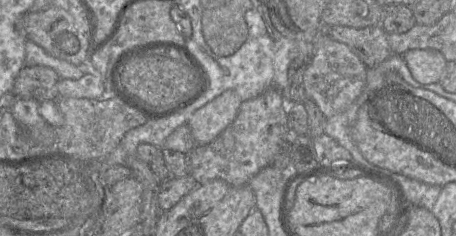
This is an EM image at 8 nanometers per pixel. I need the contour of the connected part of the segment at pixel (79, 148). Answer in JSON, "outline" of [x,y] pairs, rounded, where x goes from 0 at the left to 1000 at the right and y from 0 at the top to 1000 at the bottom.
{"outline":[[[243,398],[219,419],[129,415],[125,445],[140,492],[138,530],[121,542],[125,644],[204,682],[228,682],[261,614],[276,559],[331,504],[305,462]]]}

